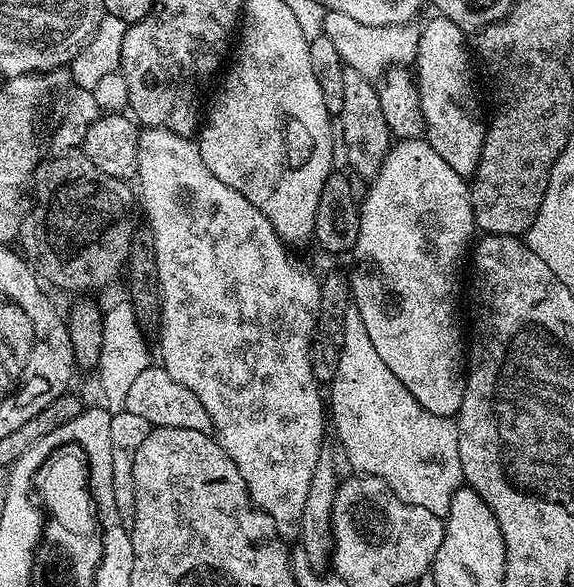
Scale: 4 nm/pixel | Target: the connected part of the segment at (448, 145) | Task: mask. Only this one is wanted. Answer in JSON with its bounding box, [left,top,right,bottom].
[415,16,486,180]

